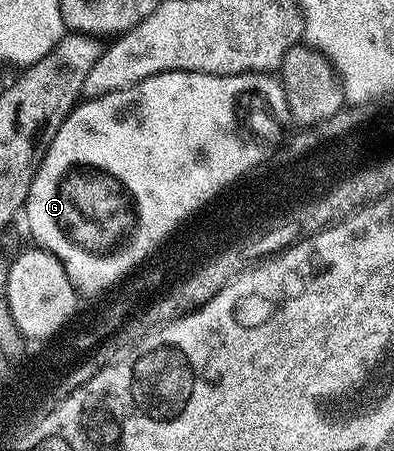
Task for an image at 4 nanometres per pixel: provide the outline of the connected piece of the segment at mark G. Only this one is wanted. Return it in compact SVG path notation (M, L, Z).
M160 72L126 90L118 90L105 96L93 96L77 103L66 122L62 122L58 134L54 134L54 142L50 142L50 150L38 166L38 174L34 174L34 182L30 186L30 194L24 204L22 216L23 219L28 219L27 235L56 252L59 261L65 261L72 280L76 280L78 290L93 292L99 290L100 284L115 282L116 276L121 276L125 269L140 260L142 252L151 243L156 243L158 237L164 236L176 225L176 220L193 213L197 209L196 204L202 206L202 202L208 200L208 196L212 196L212 192L216 192L220 184L228 184L228 180L235 178L236 172L244 172L248 164L256 164L256 160L260 160L260 152L240 144L234 131L236 122L230 122L230 108L242 97L240 88L242 84L237 79L209 78L204 72Z

